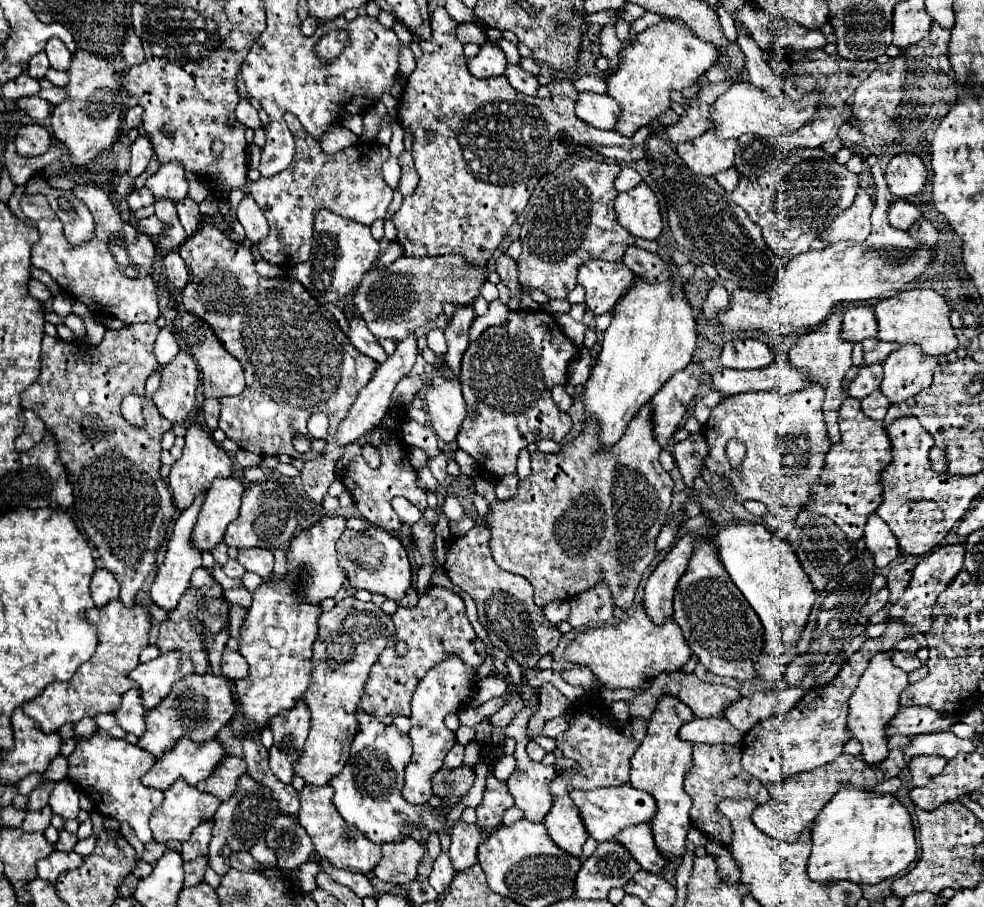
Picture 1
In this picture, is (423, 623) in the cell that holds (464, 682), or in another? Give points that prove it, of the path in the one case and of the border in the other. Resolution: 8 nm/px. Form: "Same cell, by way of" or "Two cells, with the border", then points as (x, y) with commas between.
Two cells, with the border (409, 717), (411, 714), (411, 697), (414, 695), (420, 680), (447, 655), (456, 654), (466, 664), (469, 664), (471, 669), (476, 669)

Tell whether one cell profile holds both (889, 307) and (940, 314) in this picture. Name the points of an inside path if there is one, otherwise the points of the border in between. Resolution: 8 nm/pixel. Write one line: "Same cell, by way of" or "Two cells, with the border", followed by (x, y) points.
Same cell, by way of (915, 314)

